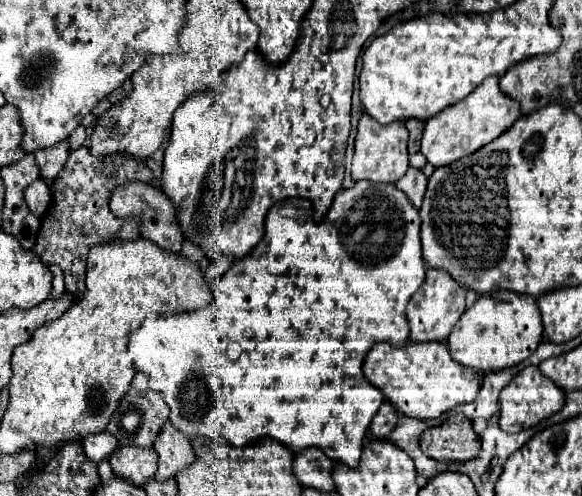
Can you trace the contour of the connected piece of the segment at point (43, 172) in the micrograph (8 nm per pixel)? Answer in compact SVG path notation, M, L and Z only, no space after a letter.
M66 141L62 145L54 145L54 149L42 149L42 151L34 153L36 165L40 169L40 177L44 181L52 181L58 175L58 169L62 169L62 165L66 163L68 153L70 151L68 151Z

